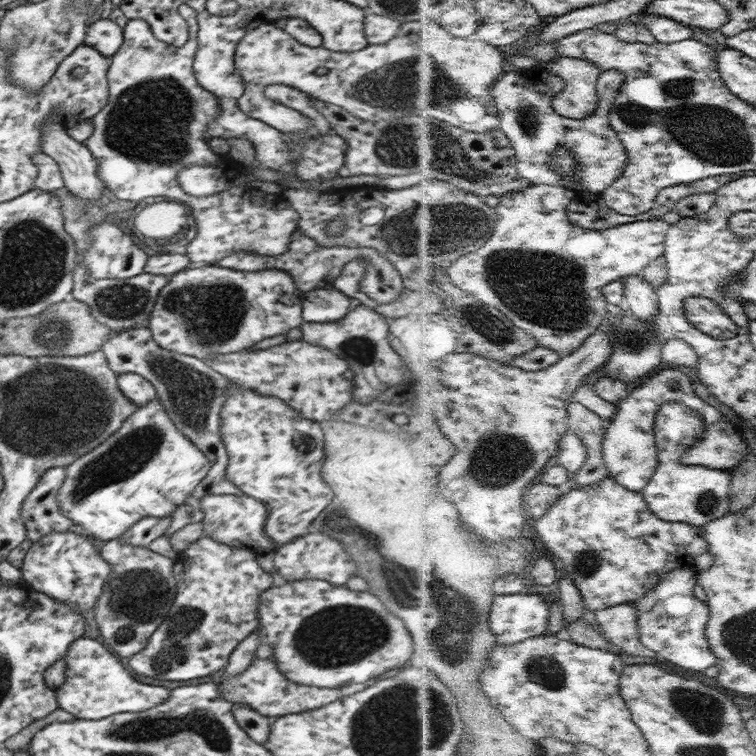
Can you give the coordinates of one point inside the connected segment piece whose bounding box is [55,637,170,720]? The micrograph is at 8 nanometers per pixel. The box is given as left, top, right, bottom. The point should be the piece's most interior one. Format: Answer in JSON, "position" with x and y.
{"position":[97,685]}

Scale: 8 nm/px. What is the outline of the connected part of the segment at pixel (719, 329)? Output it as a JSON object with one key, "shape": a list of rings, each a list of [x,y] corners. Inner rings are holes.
{"shape":[[[691,296],[686,301],[688,318],[700,329],[700,332],[726,340],[738,336],[741,328],[717,301],[708,296]]]}

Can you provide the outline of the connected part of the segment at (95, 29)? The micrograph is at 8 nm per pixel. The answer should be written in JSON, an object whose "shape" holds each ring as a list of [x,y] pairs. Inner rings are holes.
{"shape":[[[94,19],[87,28],[83,44],[111,57],[123,43],[123,28],[111,19]]]}

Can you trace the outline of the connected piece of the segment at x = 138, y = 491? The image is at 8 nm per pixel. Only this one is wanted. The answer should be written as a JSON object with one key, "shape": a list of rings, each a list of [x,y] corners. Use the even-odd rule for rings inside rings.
{"shape":[[[155,398],[139,407],[102,444],[65,467],[66,480],[57,494],[57,503],[64,516],[82,526],[83,534],[109,541],[141,519],[171,516],[210,467],[210,461],[176,428],[161,401]]]}

